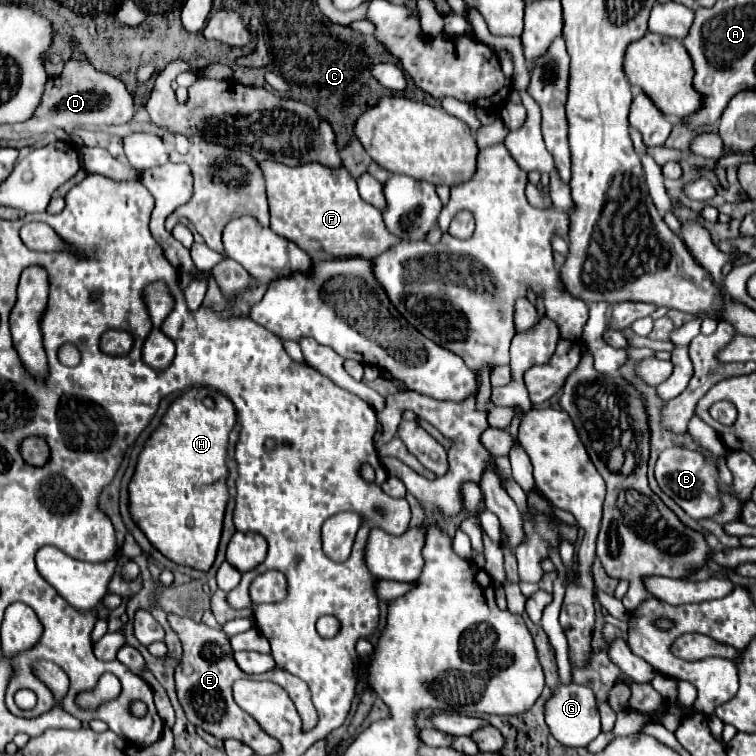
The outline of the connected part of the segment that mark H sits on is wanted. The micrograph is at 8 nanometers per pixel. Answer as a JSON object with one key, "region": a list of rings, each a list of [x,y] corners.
{"region":[[[192,388],[176,398],[166,414],[162,416],[160,426],[146,440],[134,476],[128,484],[128,510],[136,526],[144,532],[150,544],[162,552],[168,560],[206,572],[216,558],[224,510],[228,502],[228,468],[226,468],[226,444],[228,434],[236,422],[234,404],[220,392],[208,388]]]}

